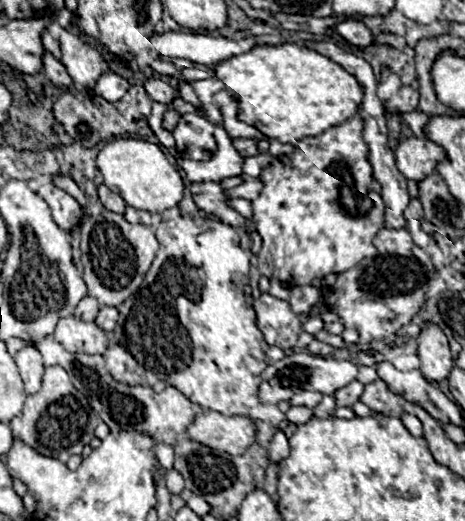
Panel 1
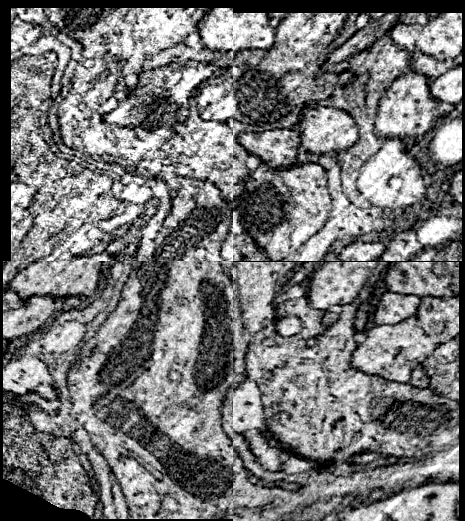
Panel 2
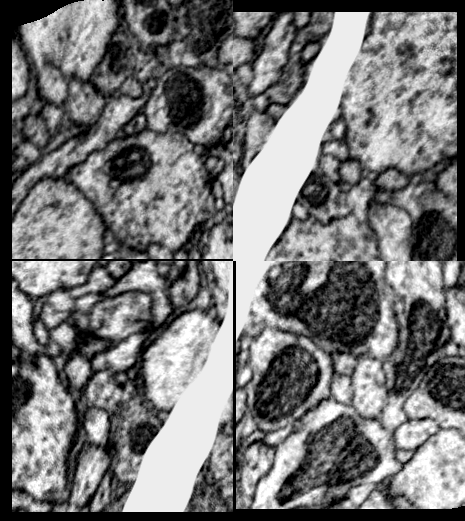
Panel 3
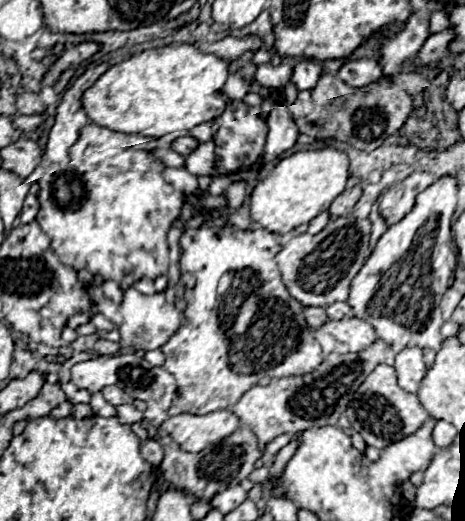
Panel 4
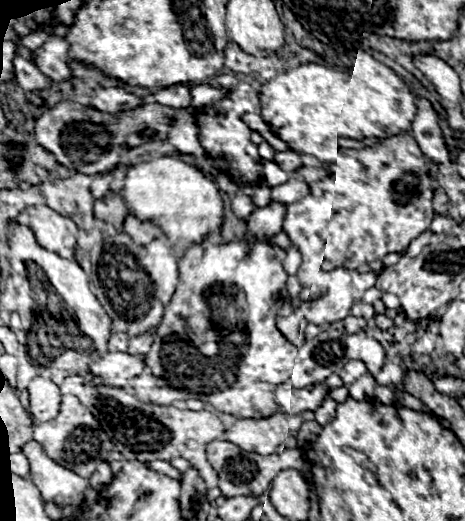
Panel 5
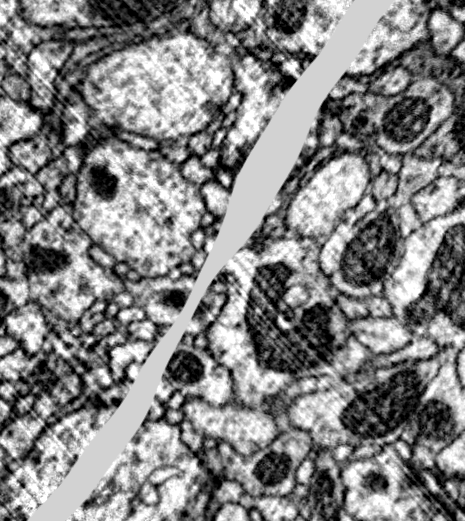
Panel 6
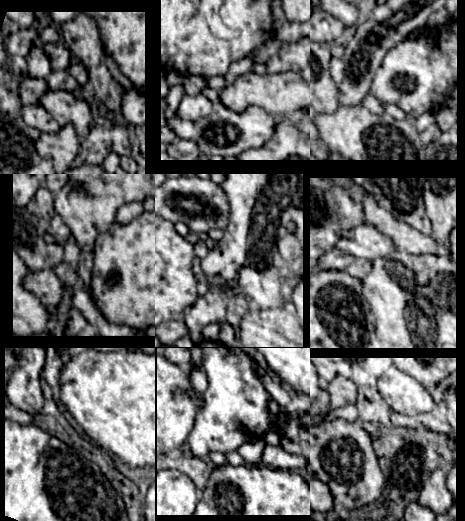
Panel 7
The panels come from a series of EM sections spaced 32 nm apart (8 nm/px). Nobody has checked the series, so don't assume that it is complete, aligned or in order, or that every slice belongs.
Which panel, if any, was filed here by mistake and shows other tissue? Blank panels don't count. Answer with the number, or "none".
2

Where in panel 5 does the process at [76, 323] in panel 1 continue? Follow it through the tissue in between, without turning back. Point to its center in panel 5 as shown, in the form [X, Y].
[119, 370]

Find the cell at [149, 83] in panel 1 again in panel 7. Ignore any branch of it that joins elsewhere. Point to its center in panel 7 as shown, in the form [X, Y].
[275, 456]

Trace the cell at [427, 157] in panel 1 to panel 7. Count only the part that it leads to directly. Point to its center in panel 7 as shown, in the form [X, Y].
[43, 283]

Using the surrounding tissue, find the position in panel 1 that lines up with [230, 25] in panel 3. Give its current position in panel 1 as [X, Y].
[455, 337]

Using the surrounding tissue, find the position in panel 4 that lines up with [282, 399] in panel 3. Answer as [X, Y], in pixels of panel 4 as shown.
[343, 254]

